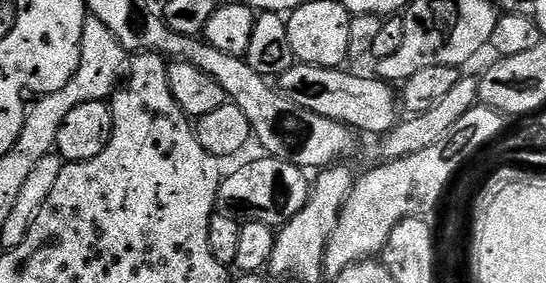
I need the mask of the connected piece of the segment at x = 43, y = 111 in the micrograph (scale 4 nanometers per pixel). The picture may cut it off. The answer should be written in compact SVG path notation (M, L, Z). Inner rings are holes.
M87 16L80 47L80 67L76 67L76 75L72 75L72 79L68 79L68 83L64 83L64 87L60 87L60 91L41 94L35 100L38 102L35 105L33 102L29 106L26 122L22 128L23 138L29 139L33 133L39 133L49 151L48 147L53 146L56 139L56 131L60 131L60 123L64 123L65 117L75 107L80 107L80 103L106 101L110 94L118 88L127 61L128 54L116 39L116 35L112 35L112 31L108 31L108 27L104 27L104 23L100 23L100 19Z

